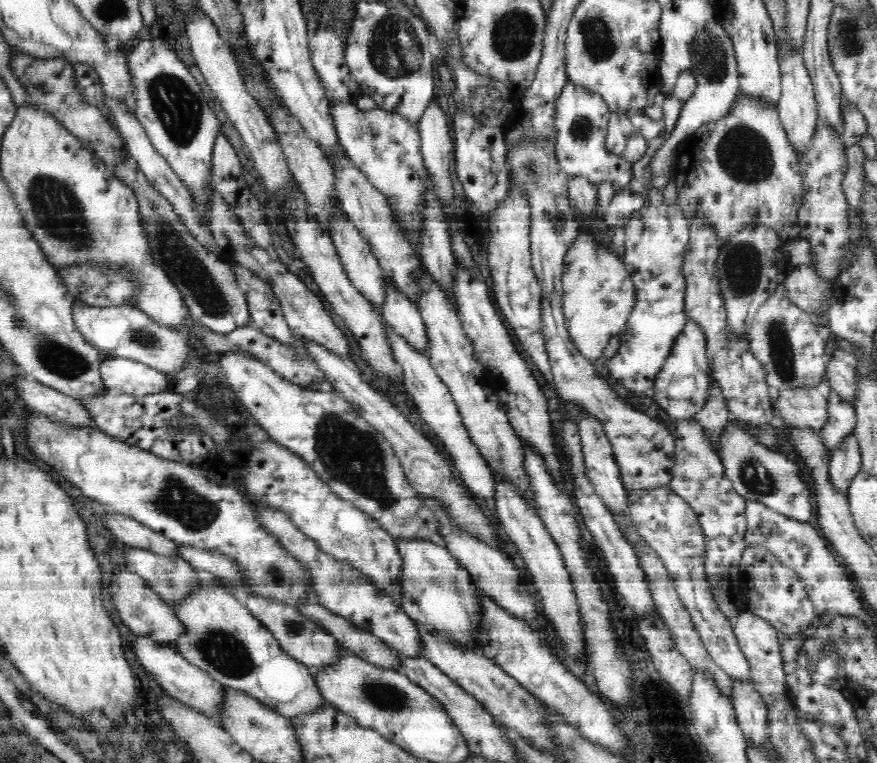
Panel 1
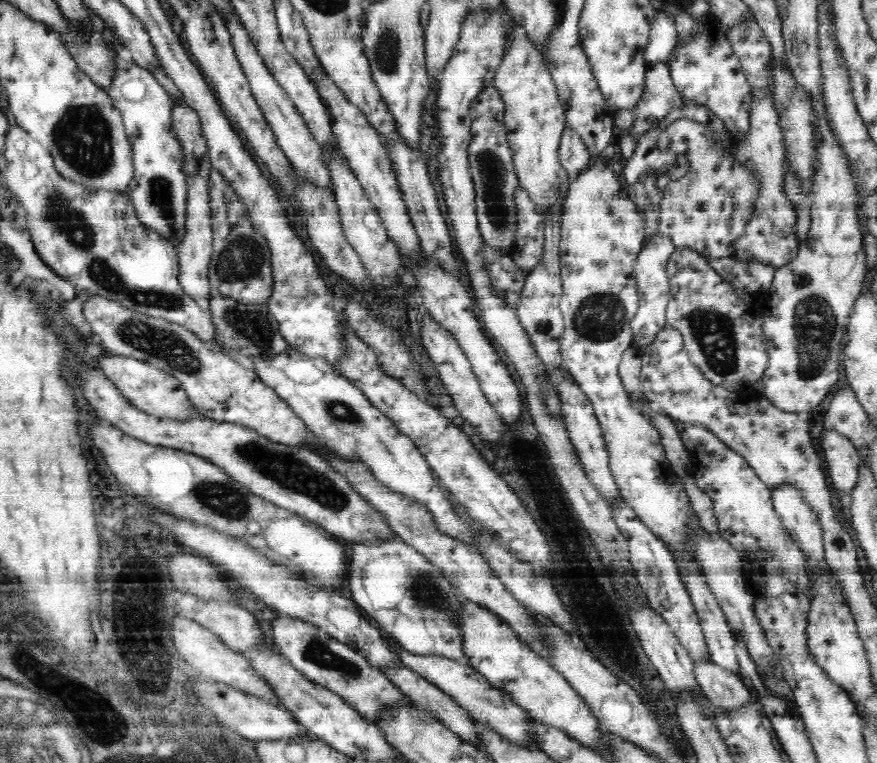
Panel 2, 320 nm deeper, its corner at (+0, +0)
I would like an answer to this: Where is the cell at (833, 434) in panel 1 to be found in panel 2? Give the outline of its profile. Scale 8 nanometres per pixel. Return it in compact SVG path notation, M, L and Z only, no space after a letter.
M823 430L821 445L826 460L825 472L832 478L834 490L852 494L858 482L861 459L855 446L839 432Z

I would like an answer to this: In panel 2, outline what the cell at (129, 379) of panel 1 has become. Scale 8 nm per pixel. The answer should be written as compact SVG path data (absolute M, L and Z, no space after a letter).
M106 355L99 357L101 369L114 383L114 386L124 395L132 406L155 416L156 418L188 419L192 414L199 414L199 410L190 403L188 395L181 387L176 377L165 373L150 363L134 358Z

